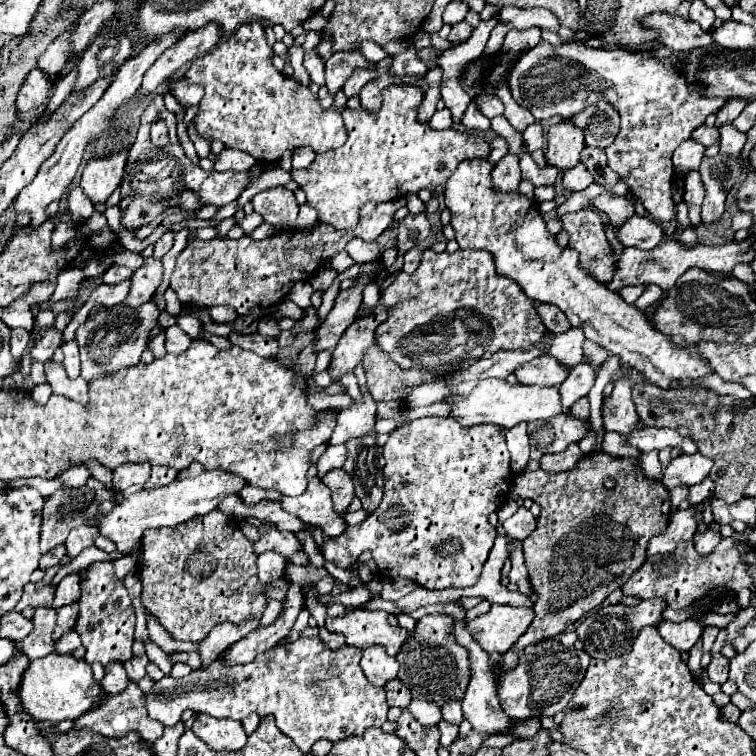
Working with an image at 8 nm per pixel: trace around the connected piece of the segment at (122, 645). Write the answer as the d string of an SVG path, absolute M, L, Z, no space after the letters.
M109 561L93 563L87 579L81 581L81 599L79 599L79 619L75 631L79 633L83 647L87 649L85 661L93 663L99 661L107 665L109 661L127 661L133 645L133 629L135 629L135 615L131 609L131 597L123 585L123 581L113 579L113 565Z

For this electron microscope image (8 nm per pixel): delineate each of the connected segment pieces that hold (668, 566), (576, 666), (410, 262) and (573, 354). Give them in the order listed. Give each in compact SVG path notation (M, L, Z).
M743 535L723 539L717 549L703 557L695 551L693 541L681 541L673 553L667 555L649 555L647 561L629 577L629 581L621 587L623 595L635 595L639 599L649 599L649 597L661 597L669 603L671 609L685 609L687 605L695 603L697 599L709 595L713 601L731 593L737 593L745 587L753 587L751 577L745 573L745 563L735 549L735 541L741 539L745 541Z
M551 639L531 645L529 649L525 649L521 663L513 671L503 673L499 679L497 691L503 711L513 719L531 719L539 715L551 717L563 711L583 679L589 659L591 657L583 649L575 649L575 647L561 649Z
M409 249L407 253L403 253L403 269L405 271L409 271L409 273L413 273L413 269L417 269L417 265L419 265L419 259L421 259L421 249Z
M571 327L569 331L561 333L561 335L555 335L553 339L553 345L551 345L551 355L561 361L561 365L565 367L573 367L577 365L579 361L583 361L583 353L581 353L581 345L585 341L585 335L581 333L581 329L575 329Z

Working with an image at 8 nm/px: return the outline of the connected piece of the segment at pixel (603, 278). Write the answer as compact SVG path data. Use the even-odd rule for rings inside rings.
M581 209L561 217L567 229L569 249L579 253L579 267L587 271L597 283L611 283L617 271L617 255L605 237L605 225L595 209Z

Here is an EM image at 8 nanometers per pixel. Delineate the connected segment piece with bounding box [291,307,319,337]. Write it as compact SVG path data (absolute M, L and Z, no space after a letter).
M307 307L307 309L303 309L303 317L295 321L295 325L293 325L291 333L297 337L297 335L299 335L299 333L303 333L303 331L315 331L317 323L319 323L317 309L315 309L315 307Z

